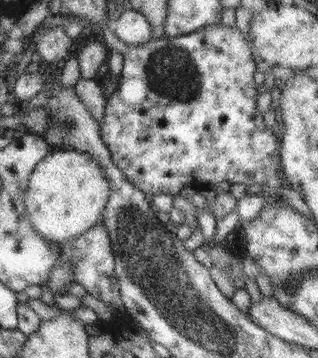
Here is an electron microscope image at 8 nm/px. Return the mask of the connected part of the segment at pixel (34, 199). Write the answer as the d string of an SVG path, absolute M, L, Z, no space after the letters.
M75 149L53 150L38 162L30 176L28 192L25 195L26 211L37 234L60 245L65 241L80 237L95 223L102 221L109 195L110 185L108 185L107 173L99 161L90 154Z

